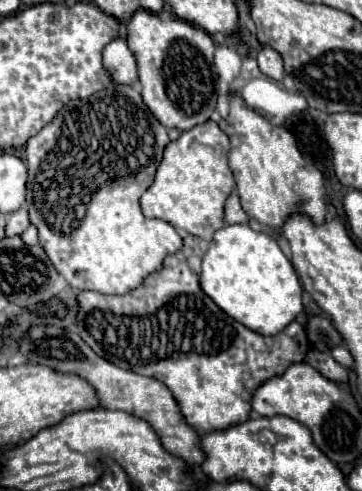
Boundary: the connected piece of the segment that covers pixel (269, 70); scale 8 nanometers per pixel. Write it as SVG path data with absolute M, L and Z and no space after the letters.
M263 47L257 55L257 63L259 63L259 69L263 71L263 75L267 75L269 79L281 81L285 77L283 59L273 47Z

